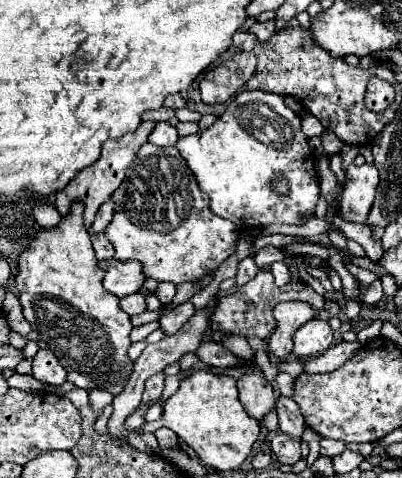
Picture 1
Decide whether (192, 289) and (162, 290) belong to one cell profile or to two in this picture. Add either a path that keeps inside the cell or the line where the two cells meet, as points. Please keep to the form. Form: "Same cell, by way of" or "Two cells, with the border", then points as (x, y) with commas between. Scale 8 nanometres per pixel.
Two cells, with the border (170, 305), (177, 293), (177, 284)

